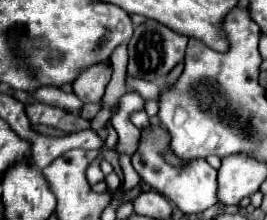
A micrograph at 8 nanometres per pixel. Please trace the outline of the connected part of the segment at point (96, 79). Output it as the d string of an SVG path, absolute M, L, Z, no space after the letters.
M98 63L84 71L74 83L74 93L84 101L84 103L94 103L104 97L104 89L112 79L112 63Z

